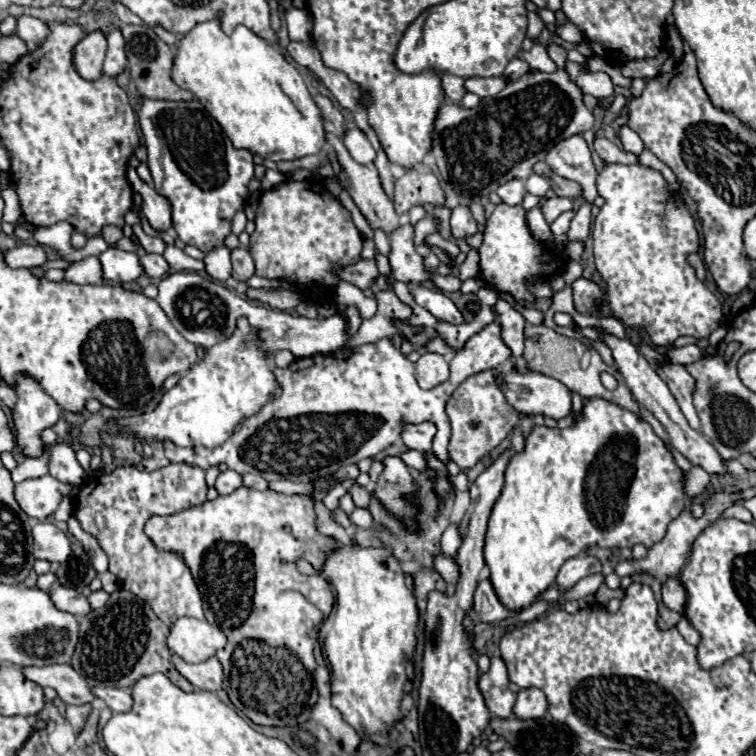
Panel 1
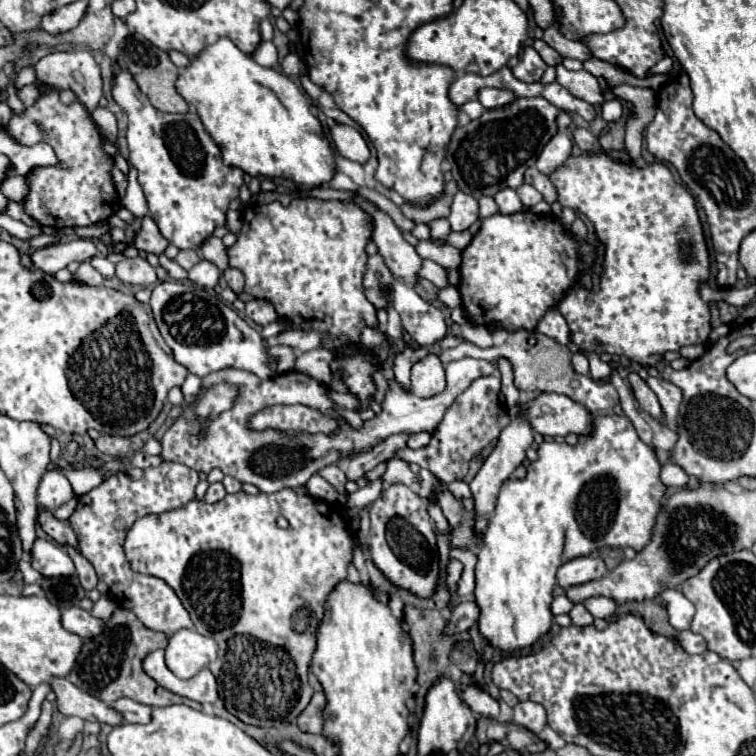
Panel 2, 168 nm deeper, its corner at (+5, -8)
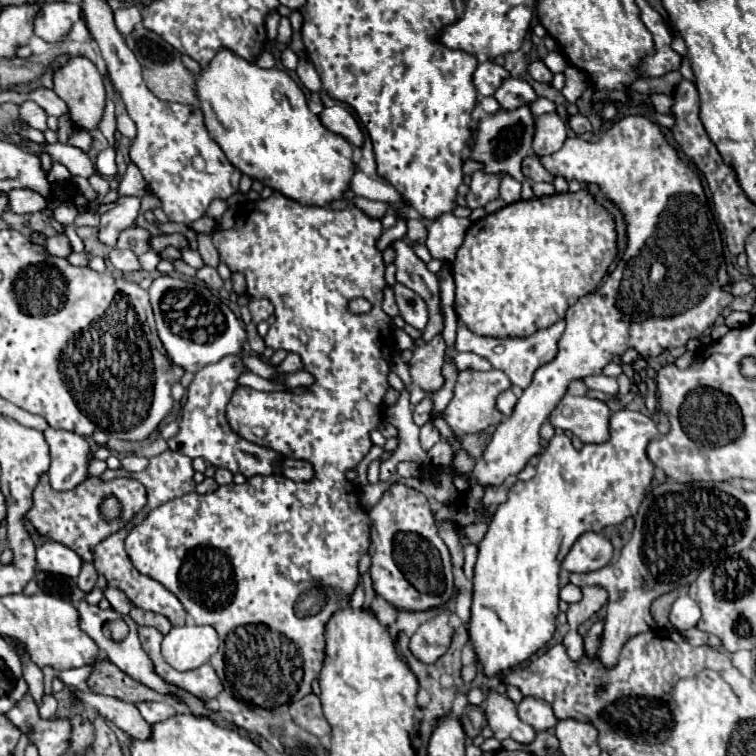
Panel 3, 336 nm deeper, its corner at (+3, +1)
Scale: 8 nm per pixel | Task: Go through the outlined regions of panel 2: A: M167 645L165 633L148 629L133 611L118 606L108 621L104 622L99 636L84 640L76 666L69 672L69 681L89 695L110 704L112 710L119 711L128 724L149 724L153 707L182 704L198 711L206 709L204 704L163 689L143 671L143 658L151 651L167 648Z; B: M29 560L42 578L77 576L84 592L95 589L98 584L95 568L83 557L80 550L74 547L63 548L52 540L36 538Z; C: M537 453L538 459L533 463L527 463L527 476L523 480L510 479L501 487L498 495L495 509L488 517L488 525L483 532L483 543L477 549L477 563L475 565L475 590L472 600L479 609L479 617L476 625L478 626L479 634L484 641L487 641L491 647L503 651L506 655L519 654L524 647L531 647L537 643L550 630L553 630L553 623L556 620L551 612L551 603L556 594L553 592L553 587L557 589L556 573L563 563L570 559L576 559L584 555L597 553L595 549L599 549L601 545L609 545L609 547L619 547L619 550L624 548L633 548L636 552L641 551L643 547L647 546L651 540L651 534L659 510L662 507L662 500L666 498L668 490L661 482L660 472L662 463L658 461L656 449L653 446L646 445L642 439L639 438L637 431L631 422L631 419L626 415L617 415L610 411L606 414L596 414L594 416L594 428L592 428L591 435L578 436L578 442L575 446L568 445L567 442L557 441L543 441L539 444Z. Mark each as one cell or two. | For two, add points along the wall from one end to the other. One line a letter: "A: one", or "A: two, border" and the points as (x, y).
A: two, border (109, 703), (116, 698), (128, 697), (142, 702), (151, 708)
B: two, border (66, 548), (66, 553), (73, 563), (76, 575)
C: one

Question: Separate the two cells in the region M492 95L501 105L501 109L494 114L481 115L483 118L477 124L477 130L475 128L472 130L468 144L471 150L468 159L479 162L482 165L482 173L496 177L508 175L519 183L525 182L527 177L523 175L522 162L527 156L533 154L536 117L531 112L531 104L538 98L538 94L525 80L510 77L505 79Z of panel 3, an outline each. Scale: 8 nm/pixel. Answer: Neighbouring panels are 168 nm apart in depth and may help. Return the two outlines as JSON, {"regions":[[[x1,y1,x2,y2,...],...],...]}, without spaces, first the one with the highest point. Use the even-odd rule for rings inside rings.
{"regions":[[[513,77,505,79,492,95,501,105,502,110,513,110,523,104,531,105,538,98,538,94,528,82]],[[523,104,513,110,500,109,494,114,483,114,483,118,477,124,477,130,473,128,471,140,468,144,470,152,468,159,479,162,482,165,482,173,490,176,501,177,508,175,519,183,525,182,527,177,522,172,522,162,527,156,532,155,533,138,536,129,536,117,531,112,531,105]]]}

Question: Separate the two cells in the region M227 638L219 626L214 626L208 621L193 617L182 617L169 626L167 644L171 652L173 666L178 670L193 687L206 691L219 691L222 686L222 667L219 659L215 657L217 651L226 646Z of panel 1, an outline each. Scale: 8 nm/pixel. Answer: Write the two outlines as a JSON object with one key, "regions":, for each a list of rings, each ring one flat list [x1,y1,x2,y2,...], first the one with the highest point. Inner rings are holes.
{"regions":[[[182,617,169,626,169,651,187,663,202,663,212,658,226,643,226,635,219,626,205,620]],[[171,654,173,666,178,670,193,687,206,691,219,691,222,686,222,667,219,659,213,656,202,663,187,663,178,655]]]}

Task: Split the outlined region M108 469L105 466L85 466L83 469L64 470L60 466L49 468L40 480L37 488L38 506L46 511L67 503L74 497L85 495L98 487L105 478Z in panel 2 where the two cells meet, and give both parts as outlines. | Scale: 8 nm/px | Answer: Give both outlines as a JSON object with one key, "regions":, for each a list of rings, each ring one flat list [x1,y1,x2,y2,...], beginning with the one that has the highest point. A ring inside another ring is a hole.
{"regions":[[[60,466,49,468,37,488,38,506,46,511,55,509,74,498,74,490]],[[85,466,83,469,62,470,62,473,67,476,74,490,74,496,85,495,88,491,98,487,105,478,105,473,108,469,105,466,93,467]]]}

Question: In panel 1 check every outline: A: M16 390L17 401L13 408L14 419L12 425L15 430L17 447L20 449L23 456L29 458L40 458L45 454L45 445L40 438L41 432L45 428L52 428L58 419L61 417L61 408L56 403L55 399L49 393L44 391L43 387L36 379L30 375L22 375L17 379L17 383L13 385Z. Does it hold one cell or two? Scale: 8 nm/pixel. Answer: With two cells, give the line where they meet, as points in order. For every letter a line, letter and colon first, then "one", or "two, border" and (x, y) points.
A: one

